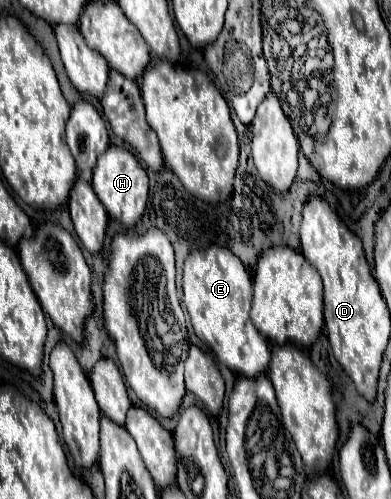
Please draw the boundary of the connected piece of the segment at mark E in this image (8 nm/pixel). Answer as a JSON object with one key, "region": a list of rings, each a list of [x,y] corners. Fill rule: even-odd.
{"region":[[[208,245],[206,249],[192,251],[184,261],[184,305],[190,313],[194,331],[206,343],[218,361],[246,377],[266,373],[270,363],[270,349],[266,339],[254,329],[250,321],[252,276],[244,263],[226,247]]]}

